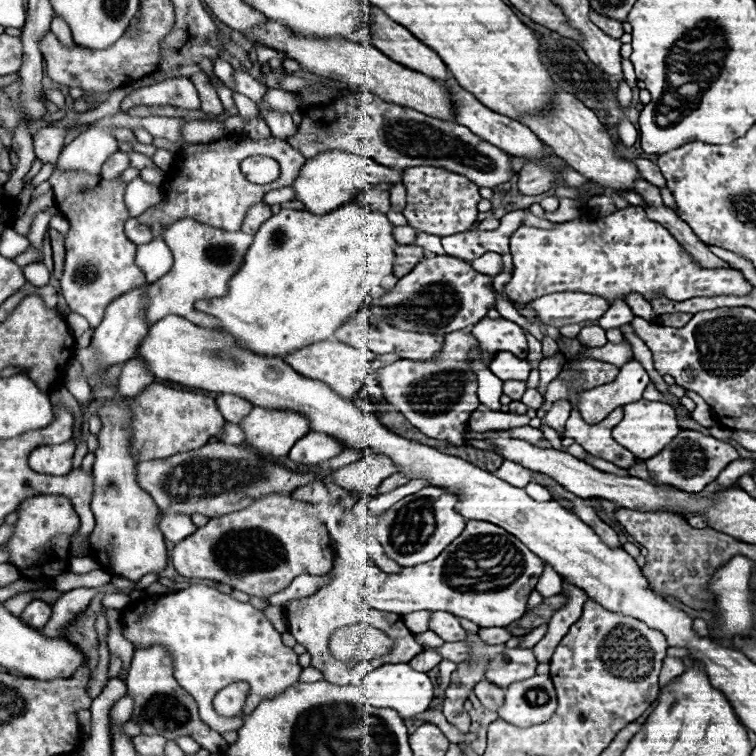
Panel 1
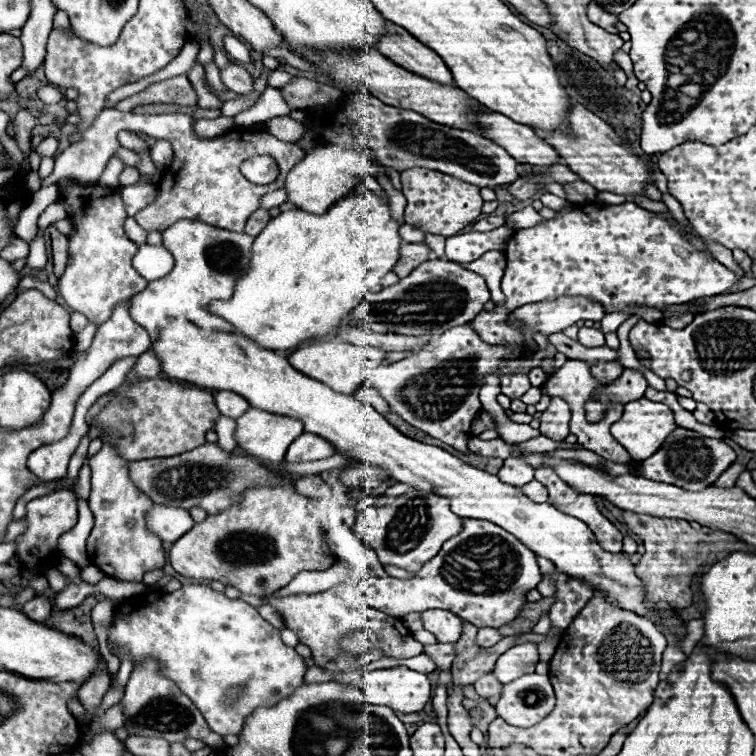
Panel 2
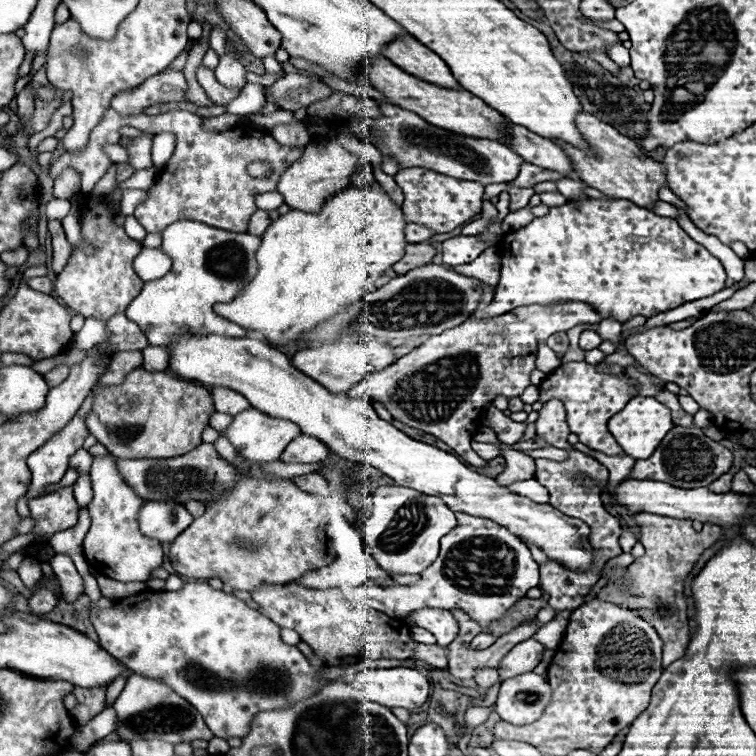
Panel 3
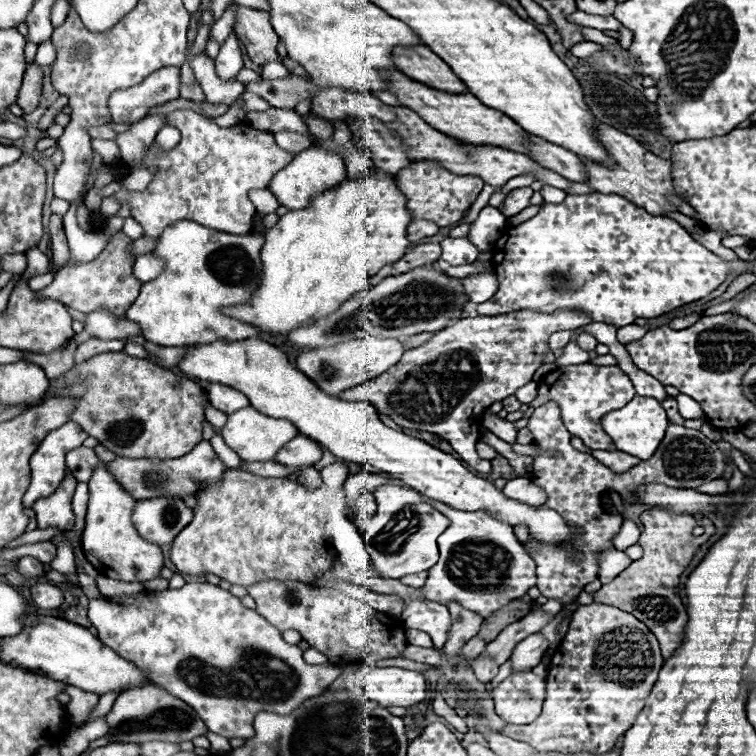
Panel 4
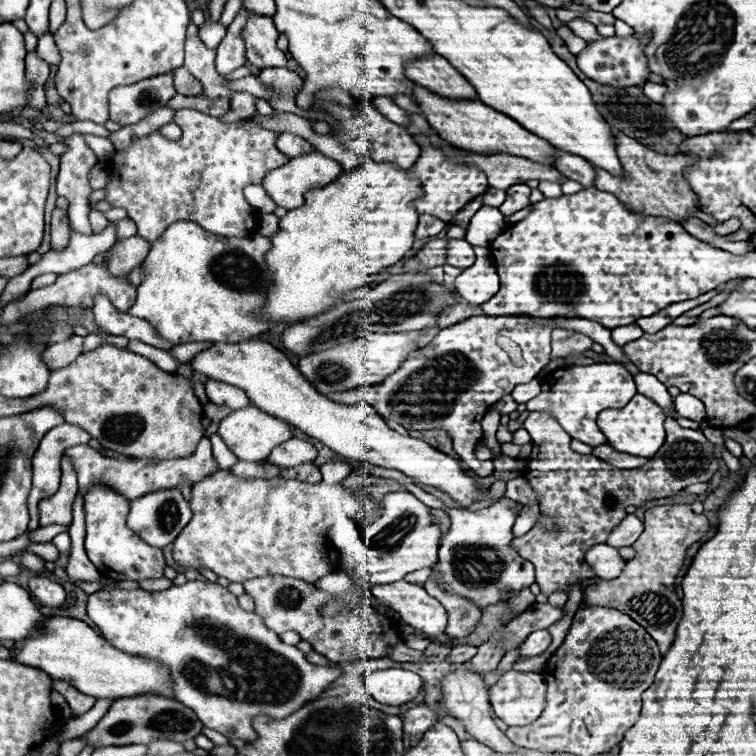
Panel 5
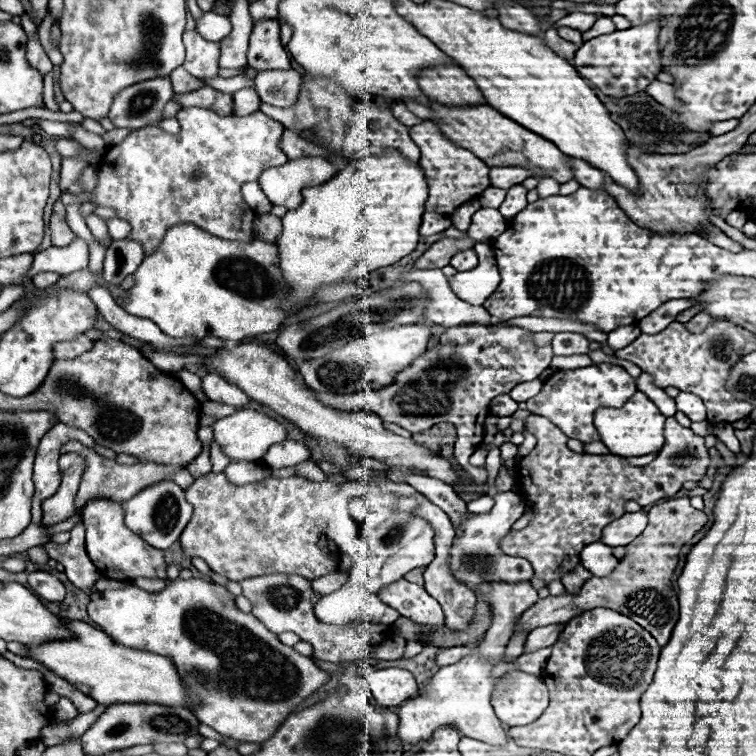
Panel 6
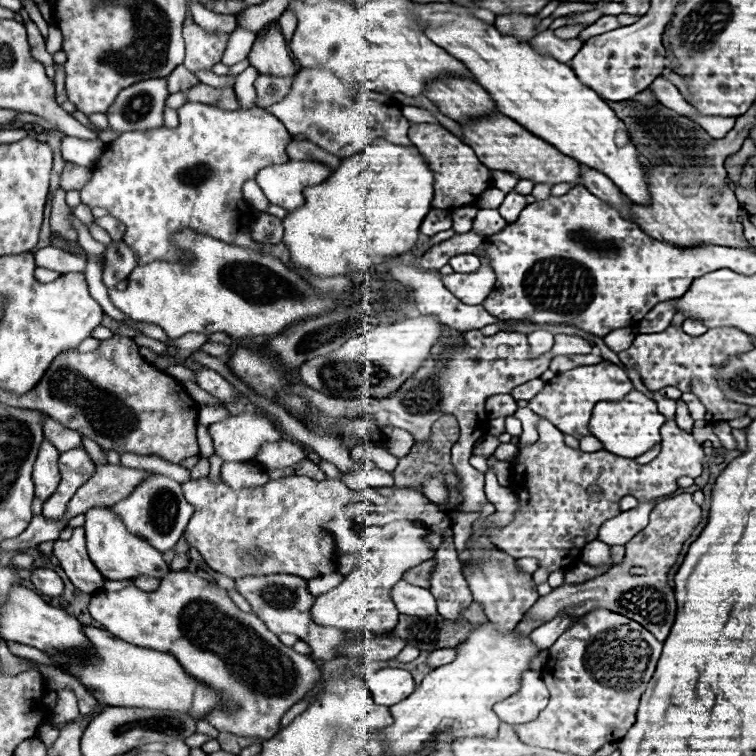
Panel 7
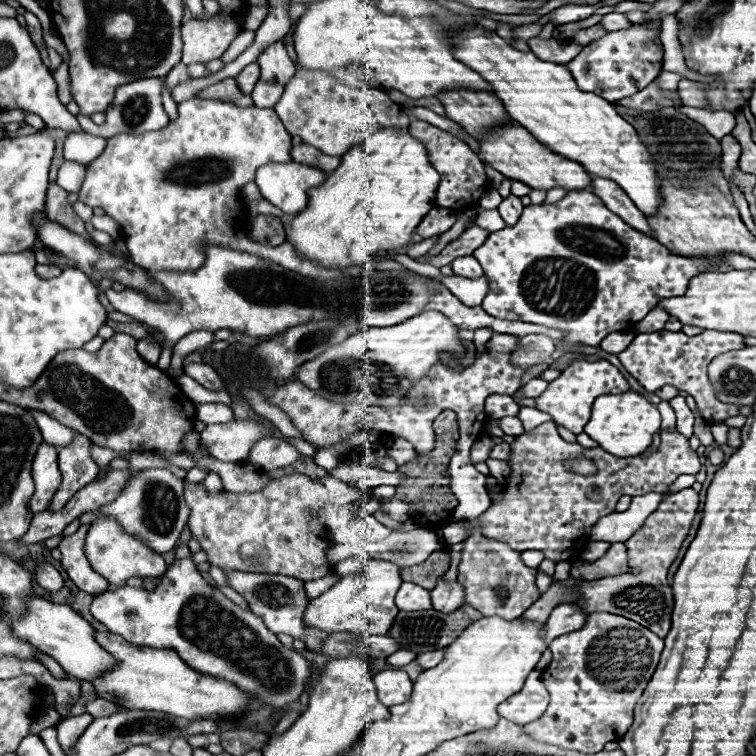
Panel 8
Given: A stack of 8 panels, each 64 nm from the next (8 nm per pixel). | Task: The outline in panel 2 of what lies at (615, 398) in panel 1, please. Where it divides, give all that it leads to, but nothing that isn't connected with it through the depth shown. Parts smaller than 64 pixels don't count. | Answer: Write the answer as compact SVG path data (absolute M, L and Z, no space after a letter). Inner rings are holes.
M624 368L624 372L614 382L596 390L596 394L592 394L592 398L584 404L588 422L598 422L608 410L608 406L616 402L626 404L632 398L642 398L646 388L648 388L648 382L640 370Z

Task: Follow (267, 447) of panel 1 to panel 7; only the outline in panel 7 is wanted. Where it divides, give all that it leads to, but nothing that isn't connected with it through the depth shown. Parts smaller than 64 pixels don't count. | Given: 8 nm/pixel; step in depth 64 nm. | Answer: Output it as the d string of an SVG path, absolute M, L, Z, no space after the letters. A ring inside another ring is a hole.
M234 414L208 428L214 450L224 462L254 460L260 444L282 440L282 432L262 414Z

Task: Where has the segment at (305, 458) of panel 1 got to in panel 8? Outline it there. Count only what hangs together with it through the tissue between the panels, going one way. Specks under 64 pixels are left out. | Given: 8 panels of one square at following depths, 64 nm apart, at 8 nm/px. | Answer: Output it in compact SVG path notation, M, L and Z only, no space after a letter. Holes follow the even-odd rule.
M262 438L252 448L248 462L262 470L276 470L294 464L302 454L282 438Z

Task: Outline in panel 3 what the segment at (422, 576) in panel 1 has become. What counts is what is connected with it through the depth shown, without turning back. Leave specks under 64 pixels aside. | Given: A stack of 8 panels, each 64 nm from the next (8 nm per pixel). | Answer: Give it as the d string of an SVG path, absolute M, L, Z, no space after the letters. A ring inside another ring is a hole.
M456 514L458 526L442 538L442 548L440 556L432 566L428 566L416 584L398 584L398 582L386 582L386 584L374 584L366 582L366 604L374 610L380 610L392 618L404 618L412 610L420 610L424 606L432 608L442 608L442 610L464 610L474 622L478 622L482 628L488 628L492 622L498 622L520 598L526 596L530 588L536 588L540 584L540 574L538 574L538 564L532 560L532 554L528 546L514 534L510 534L504 526L486 520L486 518L476 518L468 514Z

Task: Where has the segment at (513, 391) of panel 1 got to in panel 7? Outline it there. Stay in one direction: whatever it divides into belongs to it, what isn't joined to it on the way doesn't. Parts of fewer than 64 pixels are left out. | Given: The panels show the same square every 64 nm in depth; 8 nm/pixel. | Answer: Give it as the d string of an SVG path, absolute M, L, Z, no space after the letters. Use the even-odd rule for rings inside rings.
M466 330L456 332L446 338L446 348L440 354L430 354L428 362L404 382L396 394L390 394L388 398L372 398L362 396L354 400L344 398L332 398L326 394L320 394L304 384L292 386L292 392L300 394L314 406L316 410L332 416L332 418L356 418L364 414L374 414L380 426L396 426L414 436L414 440L422 442L430 436L430 426L444 414L452 414L458 420L460 426L460 438L452 448L452 464L456 468L456 474L460 476L460 494L464 496L464 512L480 512L480 504L486 502L484 496L484 472L472 468L468 464L468 458L472 456L474 444L486 434L488 414L486 414L486 400L496 394L510 394L516 386L540 378L548 366L550 366L552 354L546 352L538 358L530 356L530 344L526 334L512 332L512 330L500 330L494 336L484 336L480 330Z

